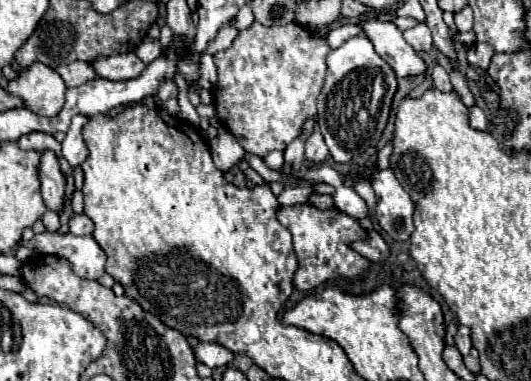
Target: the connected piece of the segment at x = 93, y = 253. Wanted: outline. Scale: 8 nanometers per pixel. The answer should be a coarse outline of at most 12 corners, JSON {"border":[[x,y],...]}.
{"border":[[36,234],[26,246],[66,258],[88,280],[104,274],[106,254],[92,236]]}

